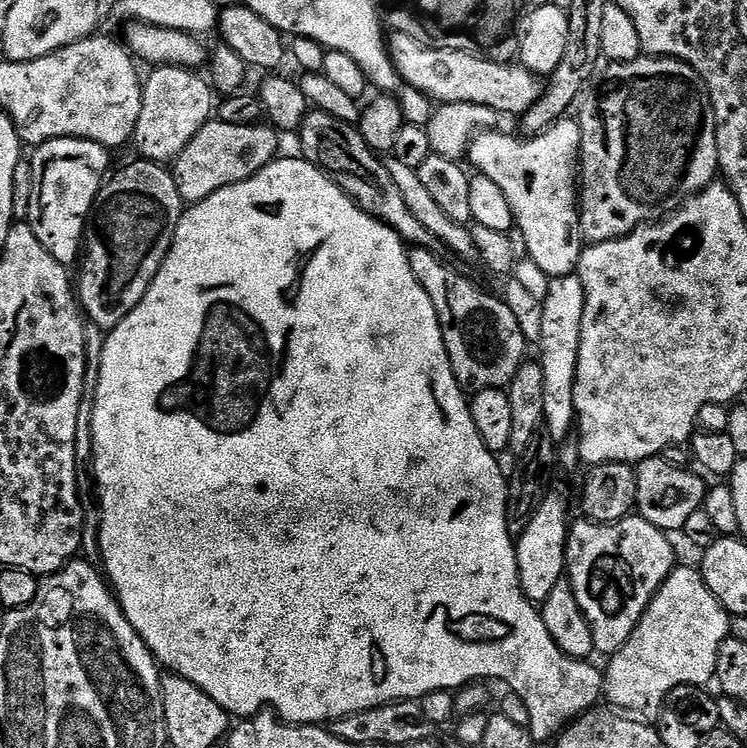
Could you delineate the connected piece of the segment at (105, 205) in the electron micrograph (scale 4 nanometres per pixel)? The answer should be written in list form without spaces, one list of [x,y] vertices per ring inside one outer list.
[[[136,158],[133,164],[115,172],[116,169],[105,179],[100,193],[96,196],[96,202],[92,205],[92,214],[88,218],[84,233],[82,263],[79,265],[78,303],[83,315],[101,330],[118,327],[130,314],[130,310],[134,310],[134,306],[142,302],[150,282],[158,274],[170,250],[178,222],[186,211],[184,200],[178,194],[175,175],[165,165]]]

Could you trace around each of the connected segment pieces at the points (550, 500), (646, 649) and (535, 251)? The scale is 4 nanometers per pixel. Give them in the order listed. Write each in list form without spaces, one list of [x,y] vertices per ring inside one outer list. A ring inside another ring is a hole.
[[[549,491],[540,501],[531,522],[516,540],[516,562],[519,570],[519,584],[528,600],[541,604],[550,596],[557,582],[564,578],[567,564],[565,546],[568,541],[568,506],[565,498],[558,492]]]
[[[673,568],[672,572],[662,582],[662,586],[649,602],[648,609],[642,614],[634,634],[630,634],[627,642],[619,648],[607,661],[608,668],[603,669],[603,695],[609,700],[611,707],[623,710],[636,718],[656,718],[664,699],[675,690],[687,684],[693,686],[708,686],[713,683],[718,662],[718,646],[730,634],[730,617],[724,607],[710,594],[706,582],[695,568]]]
[[[565,118],[551,124],[545,132],[511,136],[501,130],[476,133],[468,143],[466,160],[477,168],[485,181],[501,187],[510,204],[513,223],[524,235],[527,257],[534,261],[550,278],[573,274],[579,267],[584,242],[580,234],[578,199],[578,169],[580,166],[580,125],[575,119]]]

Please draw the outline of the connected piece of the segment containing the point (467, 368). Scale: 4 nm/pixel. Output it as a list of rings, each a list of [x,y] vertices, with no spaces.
[[[428,246],[409,247],[408,261],[414,278],[418,278],[422,290],[430,294],[430,302],[434,302],[446,354],[450,358],[456,380],[465,390],[507,389],[514,374],[526,362],[524,351],[530,348],[513,311],[499,295],[491,296],[486,289],[479,288],[470,277],[451,268],[442,257],[435,256],[432,250]]]

